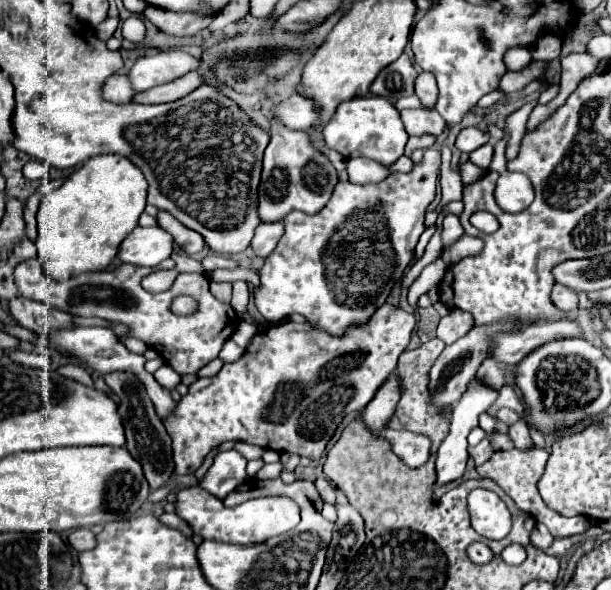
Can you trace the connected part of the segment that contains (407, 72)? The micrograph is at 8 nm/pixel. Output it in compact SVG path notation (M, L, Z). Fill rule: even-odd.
M403 53L393 65L387 65L377 79L371 83L371 93L381 95L389 99L391 103L397 103L397 99L413 95L413 81L417 77L417 71L413 69L407 53Z

